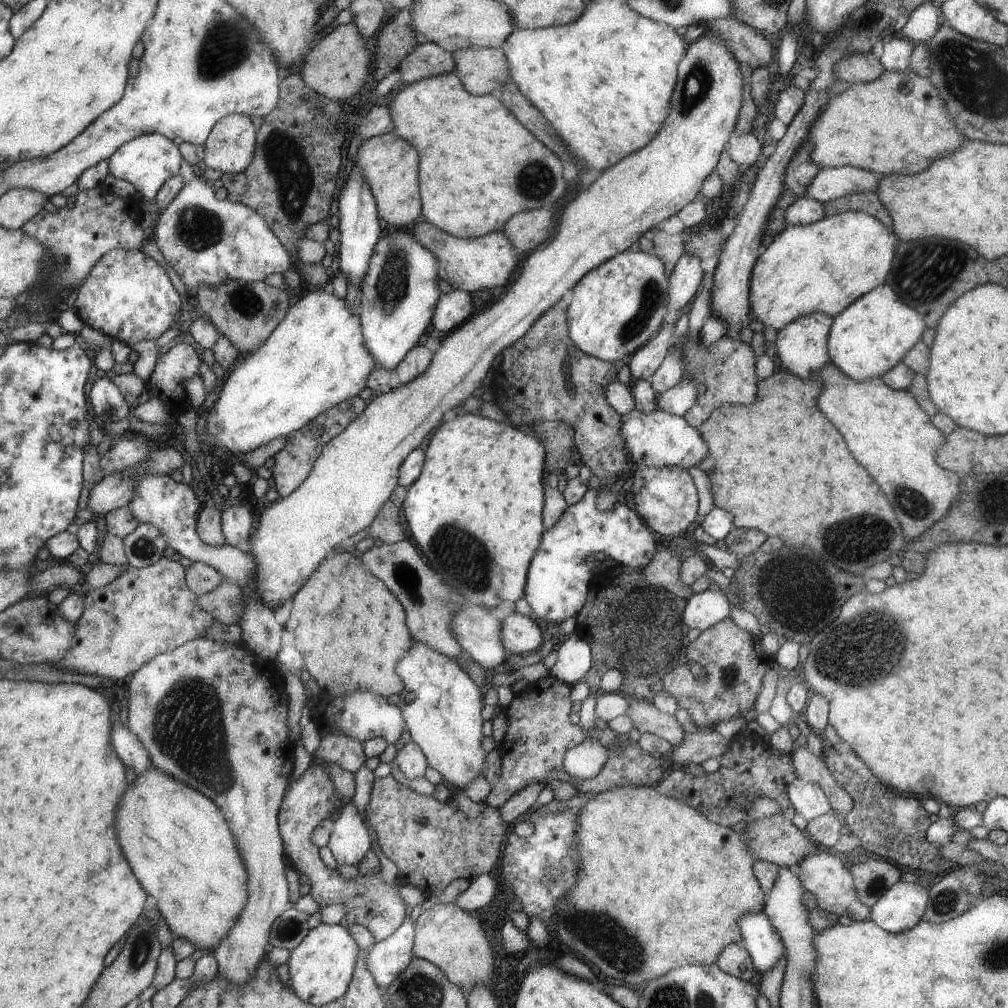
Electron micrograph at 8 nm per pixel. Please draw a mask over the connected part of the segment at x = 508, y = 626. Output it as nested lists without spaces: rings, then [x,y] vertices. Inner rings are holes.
[[[514,612],[503,621],[503,641],[508,655],[534,653],[544,642],[536,622],[518,612]]]

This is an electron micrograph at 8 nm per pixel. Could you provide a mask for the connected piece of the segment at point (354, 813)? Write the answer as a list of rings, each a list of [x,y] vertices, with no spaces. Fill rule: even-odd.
[[[352,800],[342,807],[338,820],[330,824],[332,827],[327,846],[338,865],[358,864],[370,850],[372,838]]]

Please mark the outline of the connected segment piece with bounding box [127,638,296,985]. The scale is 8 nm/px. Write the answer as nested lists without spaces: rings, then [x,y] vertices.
[[[198,638],[181,644],[180,647],[175,648],[173,651],[162,653],[149,663],[146,663],[133,674],[134,678],[129,686],[128,726],[134,731],[136,736],[139,736],[140,742],[146,747],[153,766],[173,776],[178,782],[199,790],[202,794],[210,797],[218,805],[218,808],[221,808],[225,819],[229,821],[233,836],[238,844],[239,852],[244,860],[244,864],[246,864],[247,872],[250,876],[250,880],[248,880],[249,900],[247,901],[247,906],[244,912],[242,912],[242,916],[237,920],[234,928],[225,936],[222,943],[212,951],[219,964],[219,974],[228,982],[236,985],[248,984],[255,978],[260,964],[262,964],[260,960],[262,960],[262,956],[266,954],[266,950],[270,946],[270,942],[268,942],[270,928],[272,928],[274,920],[290,906],[289,881],[286,878],[286,866],[282,857],[284,855],[285,837],[282,836],[280,831],[280,812],[281,804],[283,803],[282,800],[285,800],[284,794],[286,794],[290,776],[294,772],[294,748],[296,748],[296,742],[292,742],[288,738],[288,724],[286,724],[288,694],[286,694],[284,680],[282,680],[280,672],[274,670],[276,668],[274,663],[274,660],[258,656],[257,653],[250,650],[250,648],[246,648],[242,643],[225,643],[212,639]]]

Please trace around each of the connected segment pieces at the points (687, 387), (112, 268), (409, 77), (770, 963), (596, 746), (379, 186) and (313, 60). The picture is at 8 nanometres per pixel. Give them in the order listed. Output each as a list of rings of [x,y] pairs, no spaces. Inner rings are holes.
[[[682,379],[676,386],[660,394],[657,408],[673,415],[684,415],[697,402],[699,384],[694,379]]]
[[[116,248],[98,261],[83,282],[75,306],[86,325],[102,330],[115,341],[134,346],[143,340],[156,340],[168,330],[182,308],[182,299],[156,260],[140,249]]]
[[[419,41],[414,50],[403,58],[398,71],[406,84],[434,75],[445,75],[456,70],[456,60],[449,50],[432,42]]]
[[[765,912],[747,913],[739,925],[744,938],[742,944],[749,950],[758,973],[770,971],[785,954],[781,933]]]
[[[588,737],[565,752],[564,770],[581,779],[596,777],[608,757],[608,749],[603,747],[597,738]]]
[[[381,134],[375,137],[370,137],[362,141],[362,146],[356,148],[354,146],[354,162],[361,170],[364,178],[369,182],[372,194],[377,202],[379,218],[386,220],[390,226],[397,228],[410,228],[414,224],[414,220],[421,213],[421,189],[418,182],[418,152],[412,144],[408,144],[406,140],[398,138],[396,134]]]
[[[348,23],[336,27],[331,33],[326,34],[319,42],[315,42],[314,48],[310,50],[307,58],[299,66],[299,74],[305,83],[312,87],[319,95],[324,95],[332,100],[342,100],[348,96],[354,96],[366,80],[368,66],[370,66],[370,52],[366,46],[362,46],[362,38],[359,28],[354,23]]]

